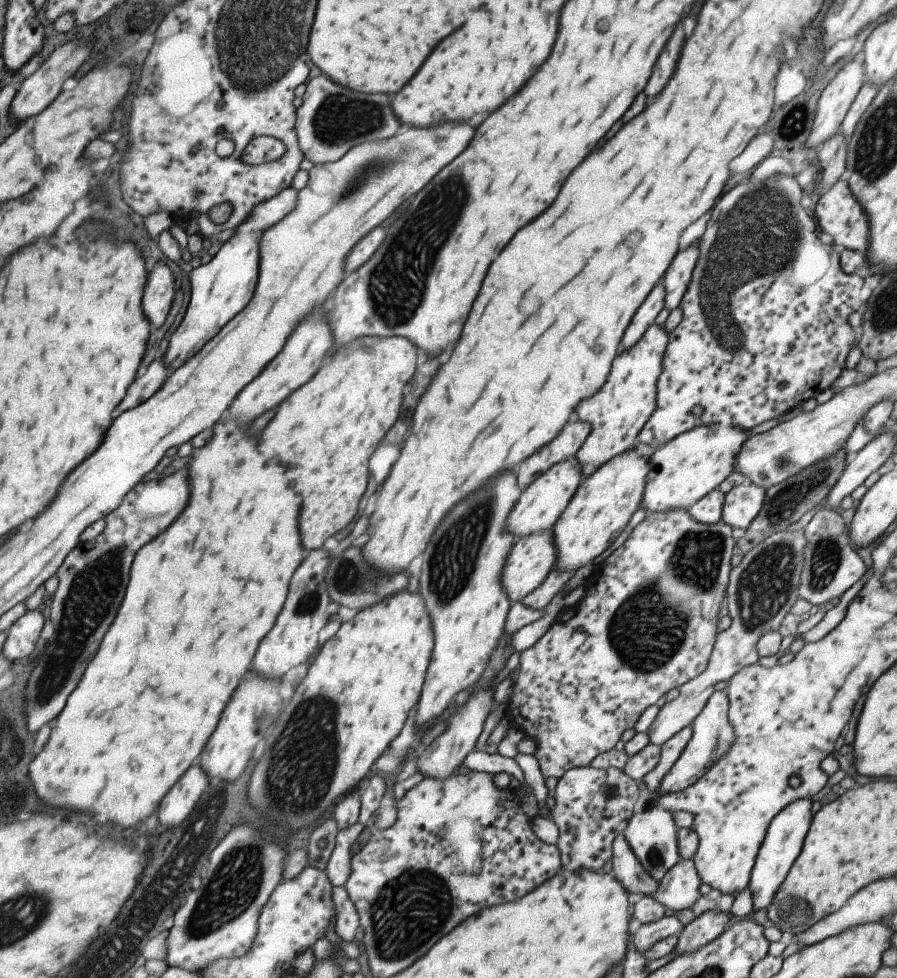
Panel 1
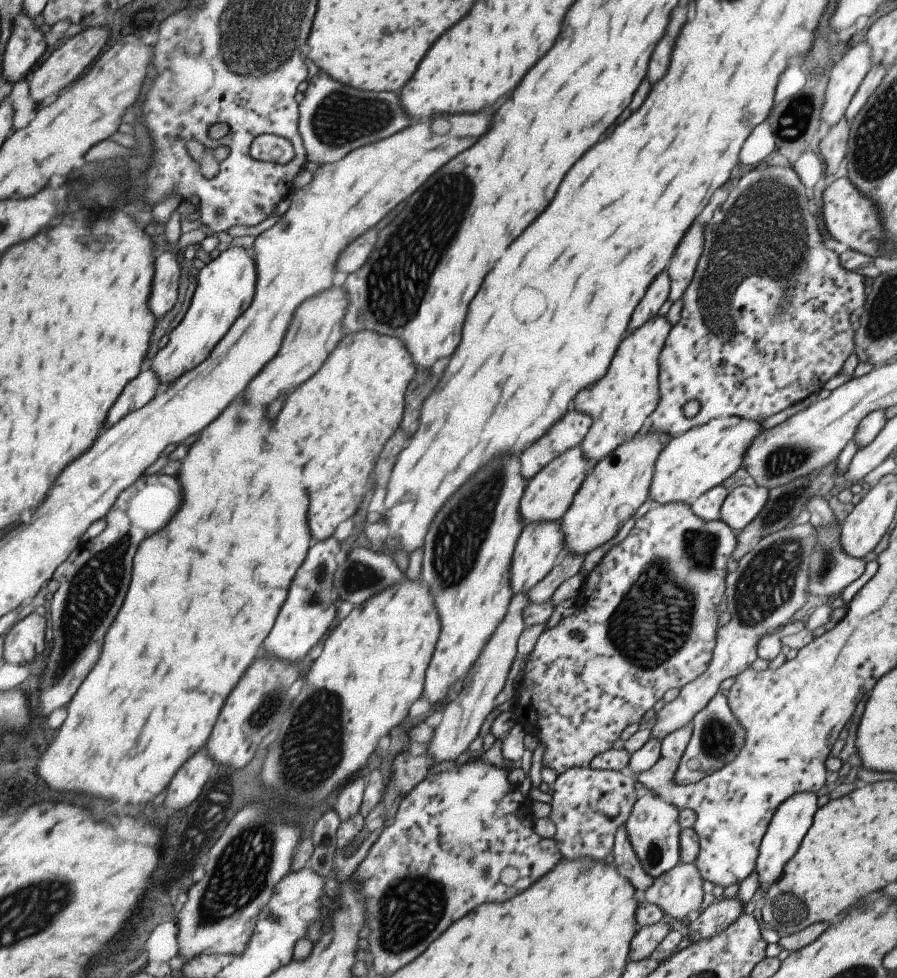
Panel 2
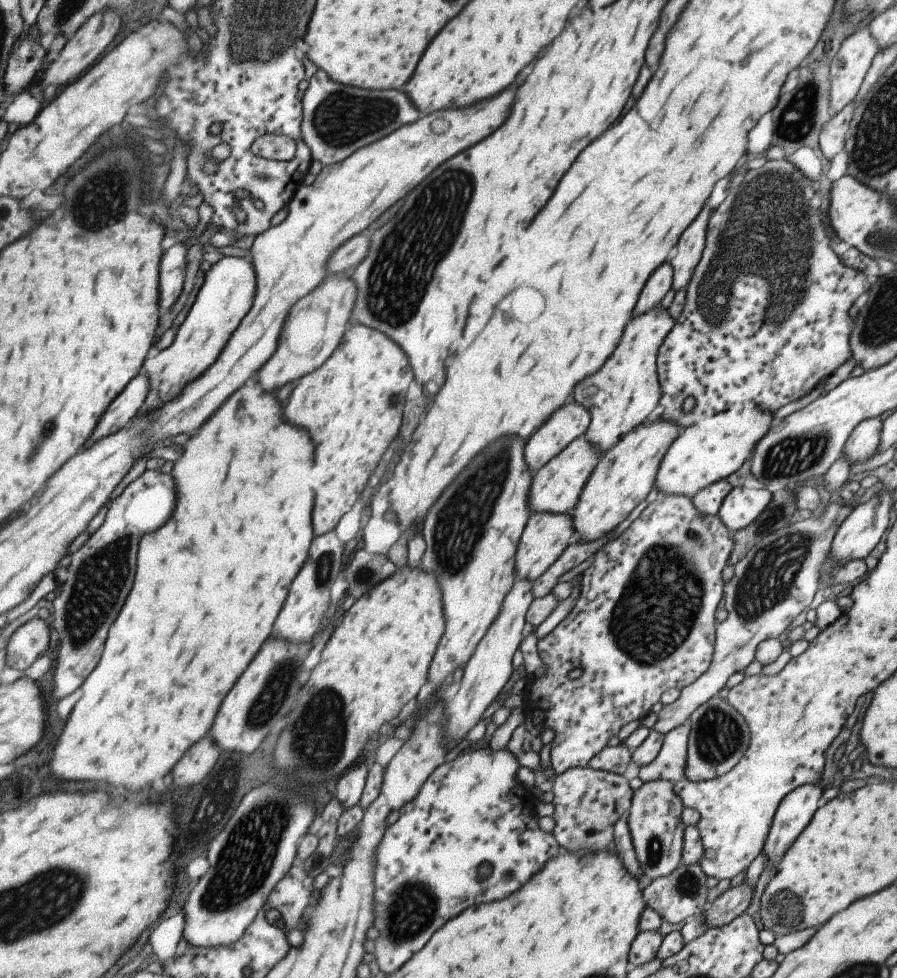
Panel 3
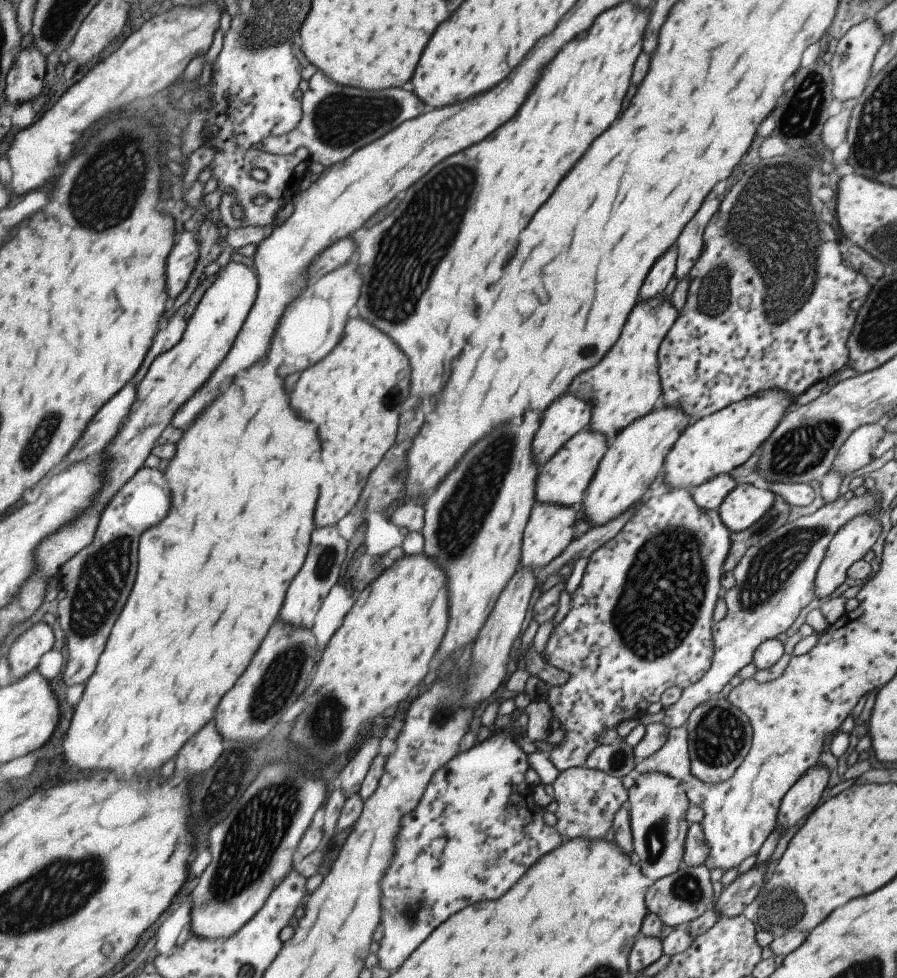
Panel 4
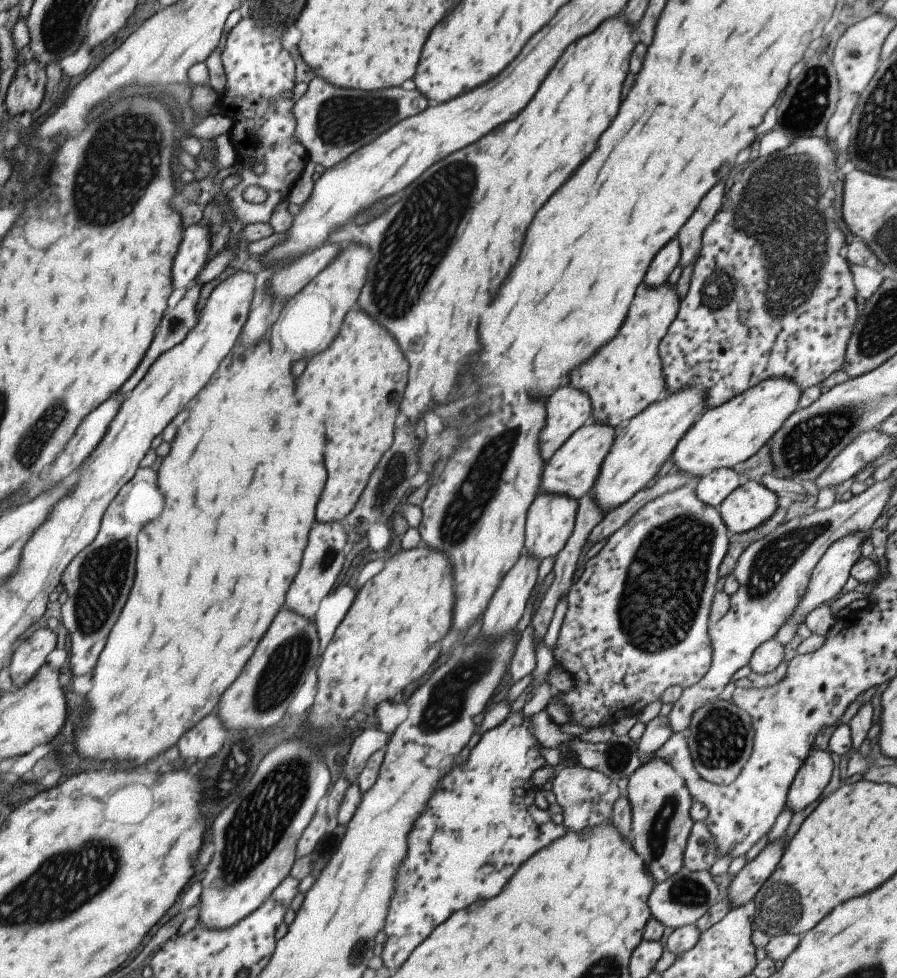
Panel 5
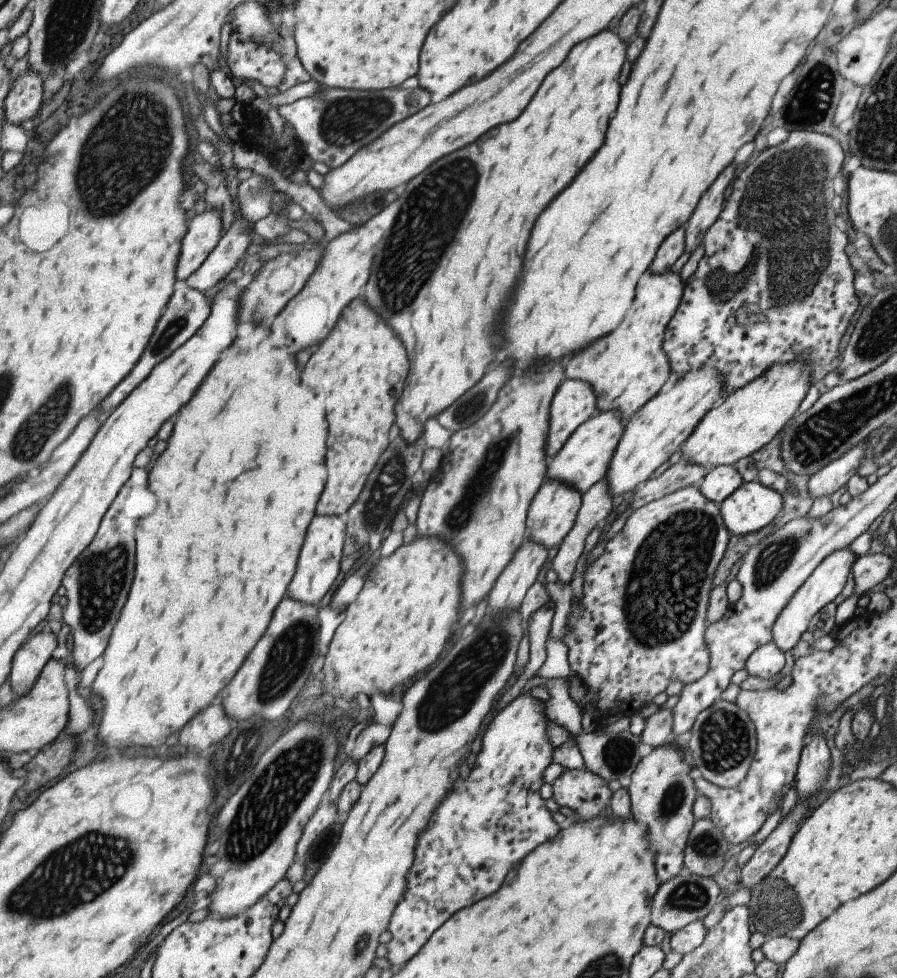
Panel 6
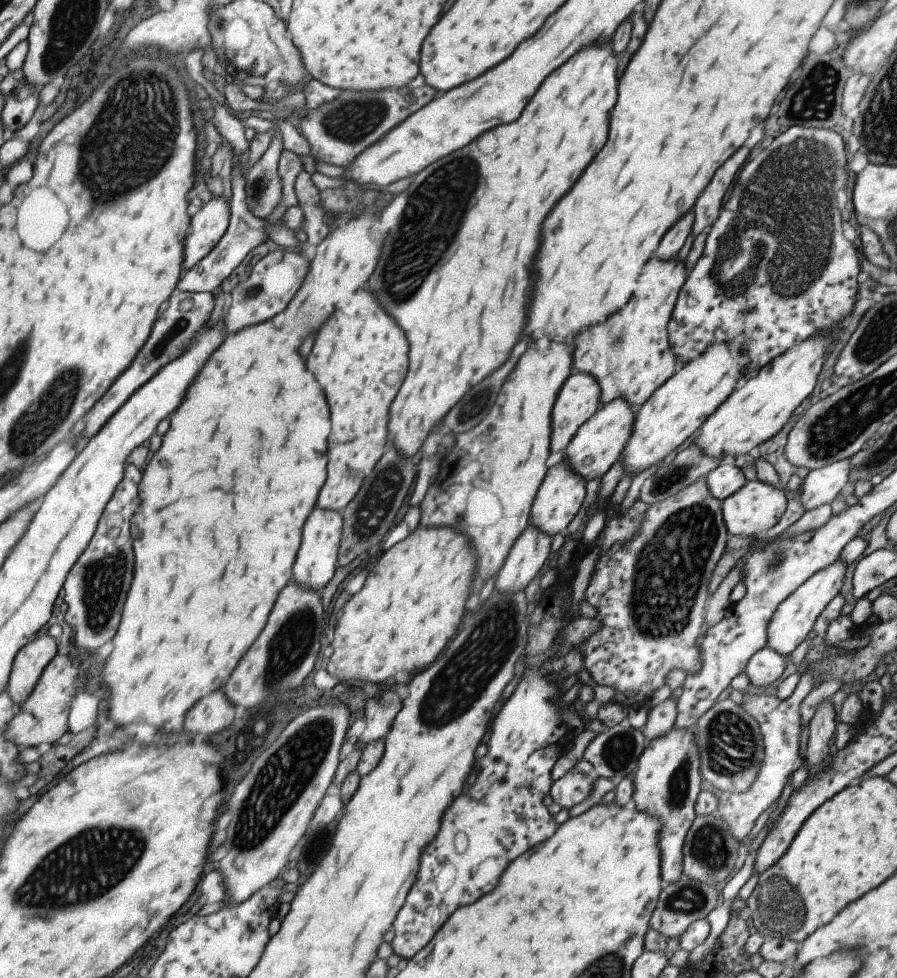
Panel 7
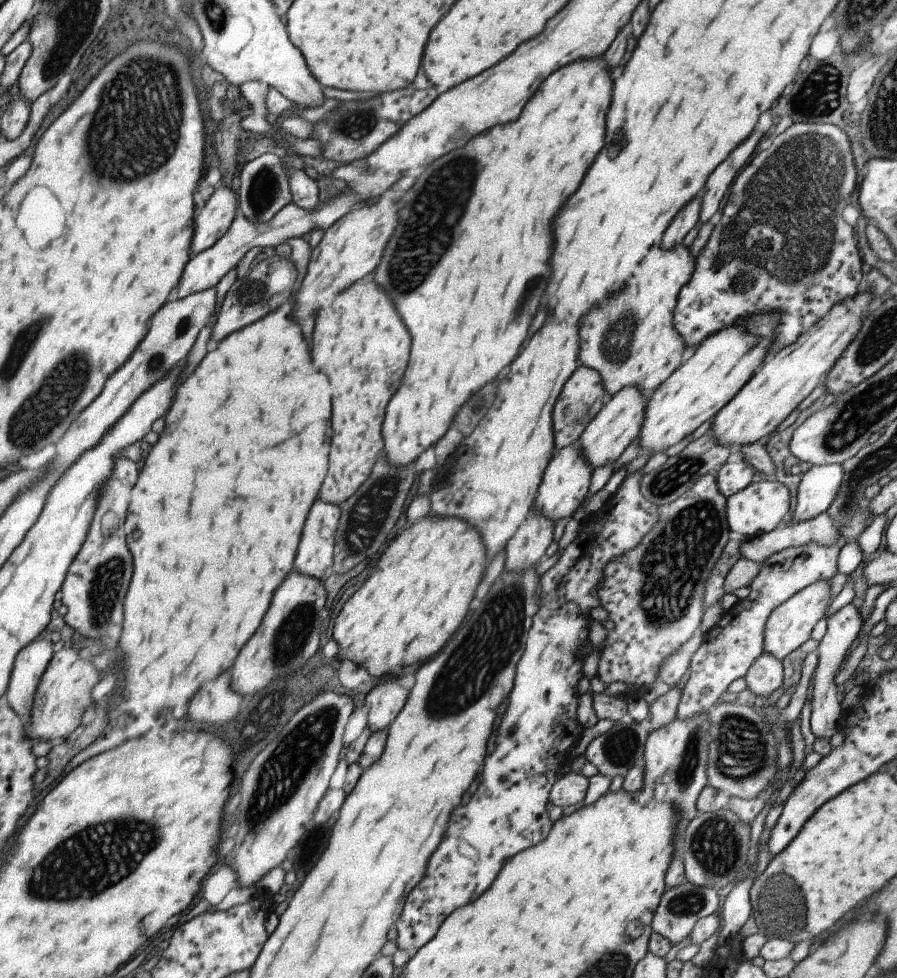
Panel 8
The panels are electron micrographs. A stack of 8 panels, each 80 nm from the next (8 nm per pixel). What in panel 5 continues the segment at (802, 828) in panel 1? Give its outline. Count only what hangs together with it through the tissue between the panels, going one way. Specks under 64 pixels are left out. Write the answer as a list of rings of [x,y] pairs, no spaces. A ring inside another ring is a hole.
[[[816,747],[807,753],[786,796],[785,805],[794,812],[817,800],[833,772],[829,753]]]

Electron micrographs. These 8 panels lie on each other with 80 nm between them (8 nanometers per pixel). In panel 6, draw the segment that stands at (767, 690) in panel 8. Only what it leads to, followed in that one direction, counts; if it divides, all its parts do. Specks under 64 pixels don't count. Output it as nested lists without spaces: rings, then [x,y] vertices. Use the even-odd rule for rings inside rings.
[[[773,641],[756,648],[745,661],[744,668],[749,676],[757,678],[775,677],[783,668],[783,653],[775,646]]]

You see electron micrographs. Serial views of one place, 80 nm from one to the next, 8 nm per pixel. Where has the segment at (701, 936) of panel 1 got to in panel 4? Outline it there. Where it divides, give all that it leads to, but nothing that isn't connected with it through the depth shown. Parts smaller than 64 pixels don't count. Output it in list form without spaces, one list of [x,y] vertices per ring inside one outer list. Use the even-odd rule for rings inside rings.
[[[765,862],[753,865],[746,872],[739,874],[726,887],[722,887],[719,898],[714,905],[721,917],[732,917],[743,912],[753,898],[758,896],[764,884]]]

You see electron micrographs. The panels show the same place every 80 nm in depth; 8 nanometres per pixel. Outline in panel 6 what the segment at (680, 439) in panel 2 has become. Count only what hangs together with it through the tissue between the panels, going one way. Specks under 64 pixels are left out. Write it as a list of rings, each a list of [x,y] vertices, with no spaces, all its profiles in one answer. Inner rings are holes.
[[[797,359],[772,364],[757,378],[727,394],[718,405],[707,411],[693,432],[682,442],[680,448],[683,458],[690,463],[713,468],[719,465],[733,465],[739,458],[753,454],[779,434],[783,426],[789,422],[793,412],[799,408],[799,404],[805,398],[810,385],[810,366],[807,363]]]

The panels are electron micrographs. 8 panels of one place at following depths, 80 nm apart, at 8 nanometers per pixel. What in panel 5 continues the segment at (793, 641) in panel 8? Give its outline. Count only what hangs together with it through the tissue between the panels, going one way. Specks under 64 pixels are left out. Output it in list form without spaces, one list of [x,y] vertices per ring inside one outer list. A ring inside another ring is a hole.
[[[867,532],[850,533],[839,540],[836,540],[827,550],[823,553],[823,556],[819,559],[819,562],[813,567],[810,572],[810,579],[806,590],[803,591],[802,597],[798,600],[798,605],[795,605],[794,611],[790,617],[786,618],[786,621],[777,629],[774,639],[783,647],[793,636],[795,631],[799,628],[799,624],[803,623],[803,619],[814,608],[822,605],[827,600],[833,600],[839,590],[843,588],[843,584],[847,582],[847,577],[850,575],[850,568],[855,564],[855,561],[861,557],[859,545],[863,539],[869,535]]]

